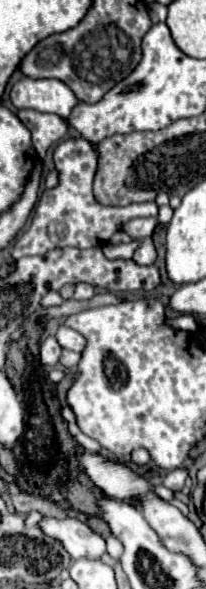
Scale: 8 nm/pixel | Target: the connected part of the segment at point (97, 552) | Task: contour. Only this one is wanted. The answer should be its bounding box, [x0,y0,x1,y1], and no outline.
[39,518,105,560]

